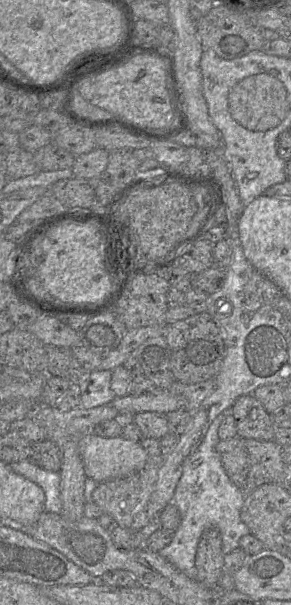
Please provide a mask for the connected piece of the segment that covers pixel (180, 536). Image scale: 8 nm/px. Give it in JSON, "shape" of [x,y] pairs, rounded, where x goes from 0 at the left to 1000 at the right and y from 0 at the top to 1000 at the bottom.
{"shape":[[[756,684],[732,694],[708,717],[629,769],[591,825],[591,833],[619,845],[622,861],[595,881],[588,896],[540,912],[656,957],[677,957],[670,919],[687,888],[704,874],[749,873],[770,917],[818,907],[825,889],[859,883],[852,871],[825,856],[842,815],[787,792],[746,749],[746,734],[756,729],[749,709],[770,686]]]}

